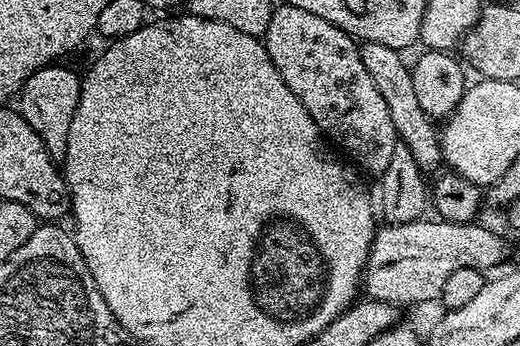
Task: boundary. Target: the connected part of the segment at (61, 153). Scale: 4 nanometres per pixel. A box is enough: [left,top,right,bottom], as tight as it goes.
[18,65,81,164]

